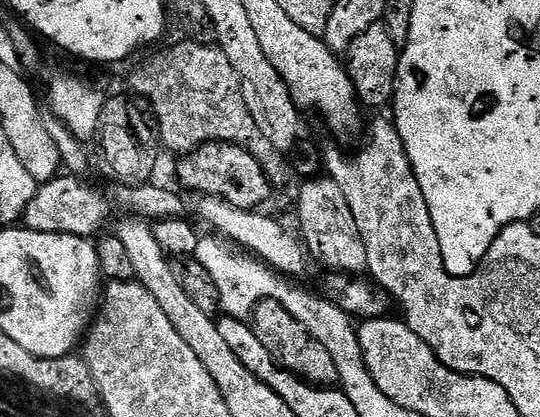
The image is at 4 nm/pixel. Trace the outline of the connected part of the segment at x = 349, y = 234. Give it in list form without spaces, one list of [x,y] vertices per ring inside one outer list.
[[[320,174],[315,179],[305,179],[300,185],[300,197],[296,200],[296,212],[300,215],[299,235],[302,237],[309,253],[316,256],[332,268],[336,274],[364,274],[368,270],[368,259],[366,258],[366,242],[362,242],[362,234],[358,231],[358,222],[354,222],[354,213],[350,211],[350,202],[346,202],[346,194],[342,194],[342,186],[334,182],[331,176]]]

